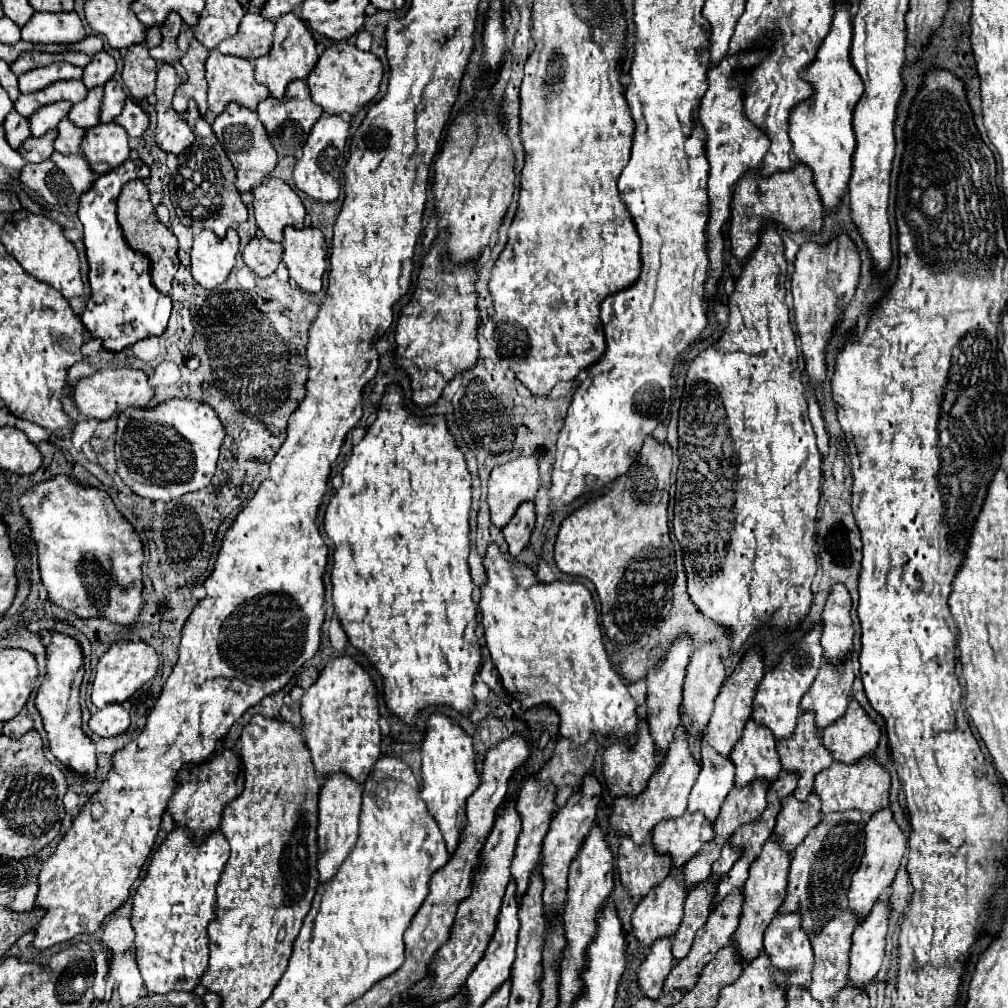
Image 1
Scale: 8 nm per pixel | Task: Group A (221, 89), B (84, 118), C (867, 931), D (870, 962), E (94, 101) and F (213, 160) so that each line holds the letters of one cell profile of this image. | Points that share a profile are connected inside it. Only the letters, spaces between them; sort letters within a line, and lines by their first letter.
A
B E
C D
F

